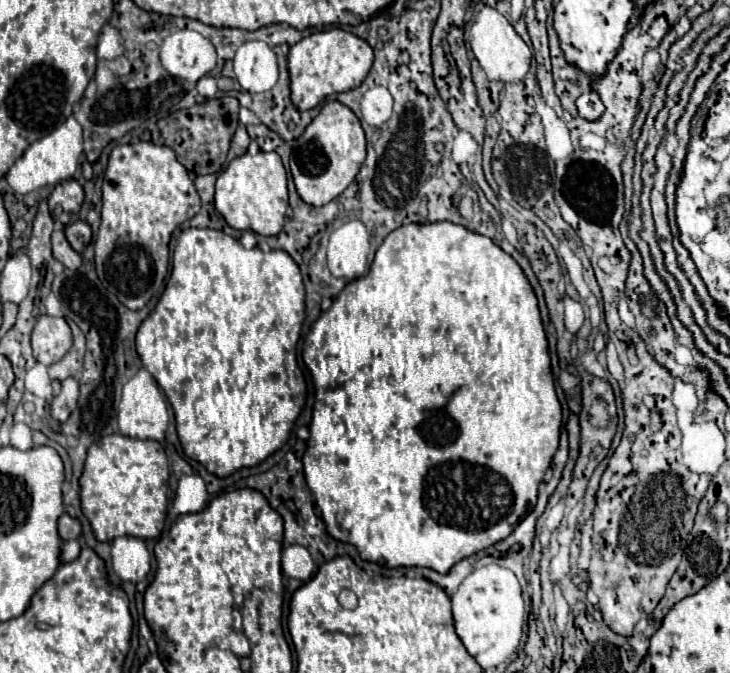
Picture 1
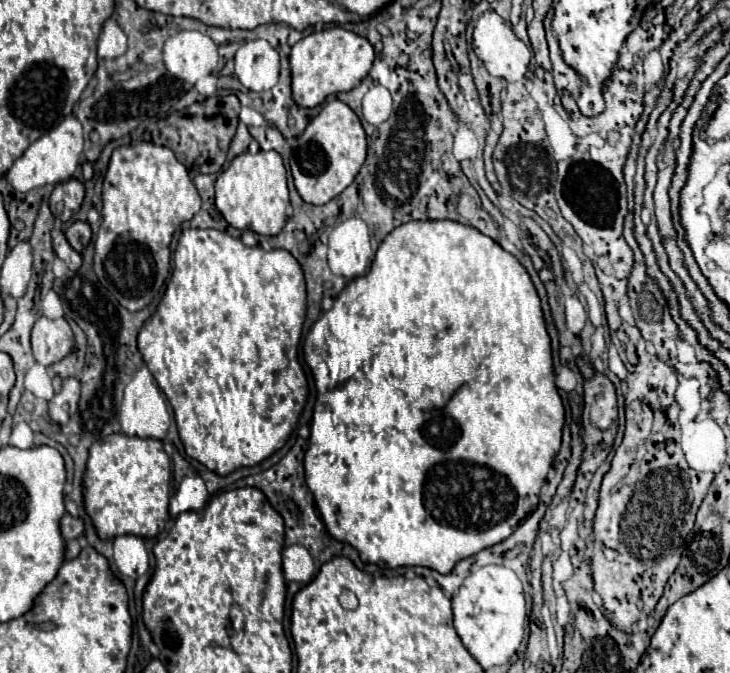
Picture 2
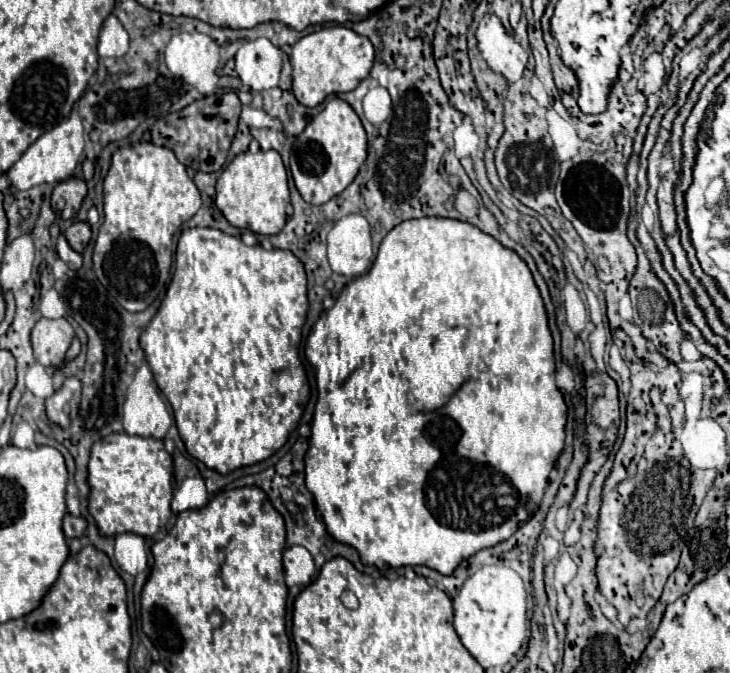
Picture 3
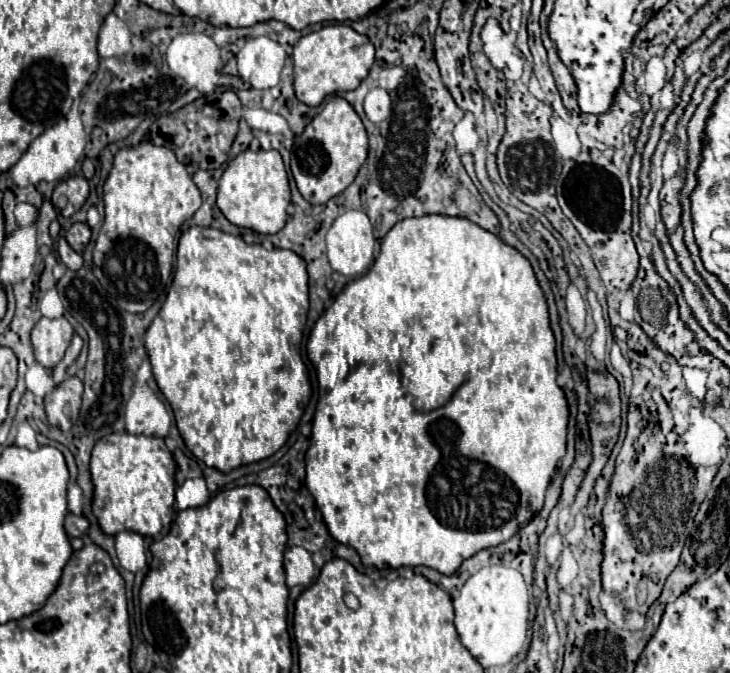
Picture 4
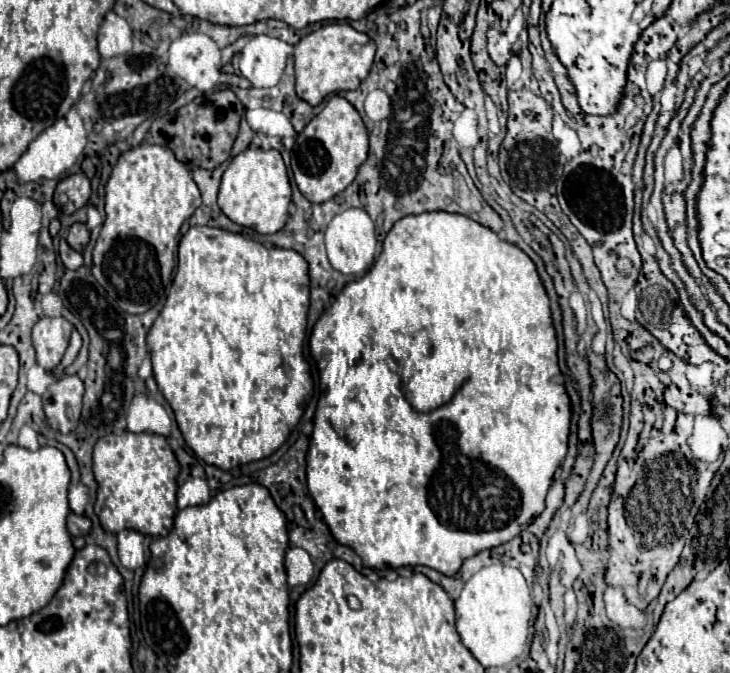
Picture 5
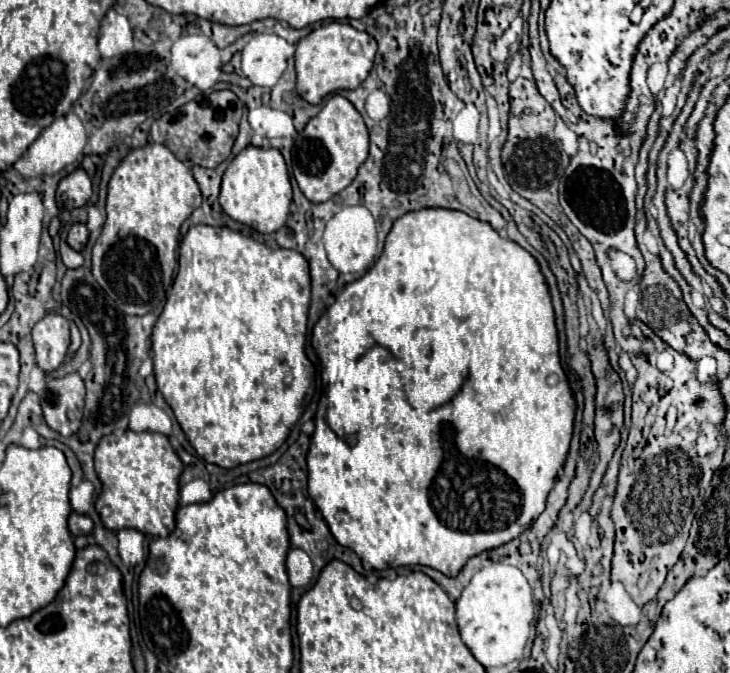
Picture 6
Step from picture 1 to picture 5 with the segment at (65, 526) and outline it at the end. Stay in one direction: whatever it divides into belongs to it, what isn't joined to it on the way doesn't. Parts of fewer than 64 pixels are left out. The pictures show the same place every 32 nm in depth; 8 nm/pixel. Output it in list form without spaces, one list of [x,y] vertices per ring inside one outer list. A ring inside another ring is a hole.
[[[70,512],[68,514],[68,532],[70,532],[70,536],[82,536],[82,534],[86,534],[88,530],[90,530],[90,526],[92,526],[92,522],[86,518],[86,516],[76,516],[74,512]]]

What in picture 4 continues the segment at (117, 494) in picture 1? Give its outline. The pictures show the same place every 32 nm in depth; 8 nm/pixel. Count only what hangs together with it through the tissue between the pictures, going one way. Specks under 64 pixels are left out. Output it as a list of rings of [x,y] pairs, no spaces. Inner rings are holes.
[[[126,432],[100,438],[92,448],[90,474],[94,484],[92,514],[102,532],[114,536],[130,530],[150,538],[166,534],[174,516],[174,472],[174,458],[162,438],[132,436]]]

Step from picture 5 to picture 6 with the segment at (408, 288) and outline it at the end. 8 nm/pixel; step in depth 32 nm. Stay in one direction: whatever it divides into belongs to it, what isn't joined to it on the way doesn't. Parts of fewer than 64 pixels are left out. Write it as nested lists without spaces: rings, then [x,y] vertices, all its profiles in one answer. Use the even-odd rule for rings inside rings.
[[[426,208],[404,214],[388,232],[384,252],[374,266],[362,278],[346,284],[336,302],[320,316],[312,330],[312,348],[320,358],[324,394],[318,402],[316,428],[308,450],[308,494],[338,544],[352,548],[366,570],[422,564],[446,576],[456,576],[468,558],[514,540],[544,512],[546,496],[568,454],[576,406],[560,366],[558,332],[548,286],[536,260],[516,242],[502,238],[490,224],[464,212]],[[550,374],[560,376],[556,386],[546,382]]]

